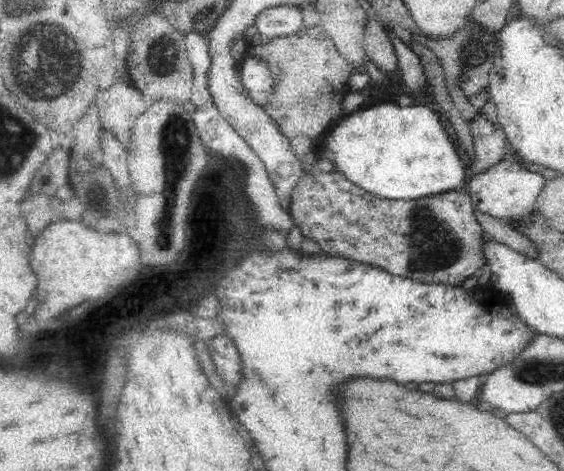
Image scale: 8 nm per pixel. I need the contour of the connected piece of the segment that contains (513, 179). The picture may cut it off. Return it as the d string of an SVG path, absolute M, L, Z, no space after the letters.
M507 142L507 147L509 147L509 152L504 153L504 157L497 163L495 166L491 166L489 168L489 172L485 172L485 174L479 174L480 176L472 176L471 183L469 185L470 188L470 197L472 200L472 206L477 207L481 212L484 212L485 214L491 215L493 218L498 218L498 219L506 219L506 220L511 220L511 221L524 221L529 215L532 215L532 212L536 210L536 202L537 198L539 198L539 194L541 194L541 191L543 188L545 188L545 185L547 183L547 180L545 180L541 175L533 173L531 170L527 169L526 167L523 167L524 160L523 158L519 157L517 155L517 151L515 151L513 148L510 148L508 146Z

